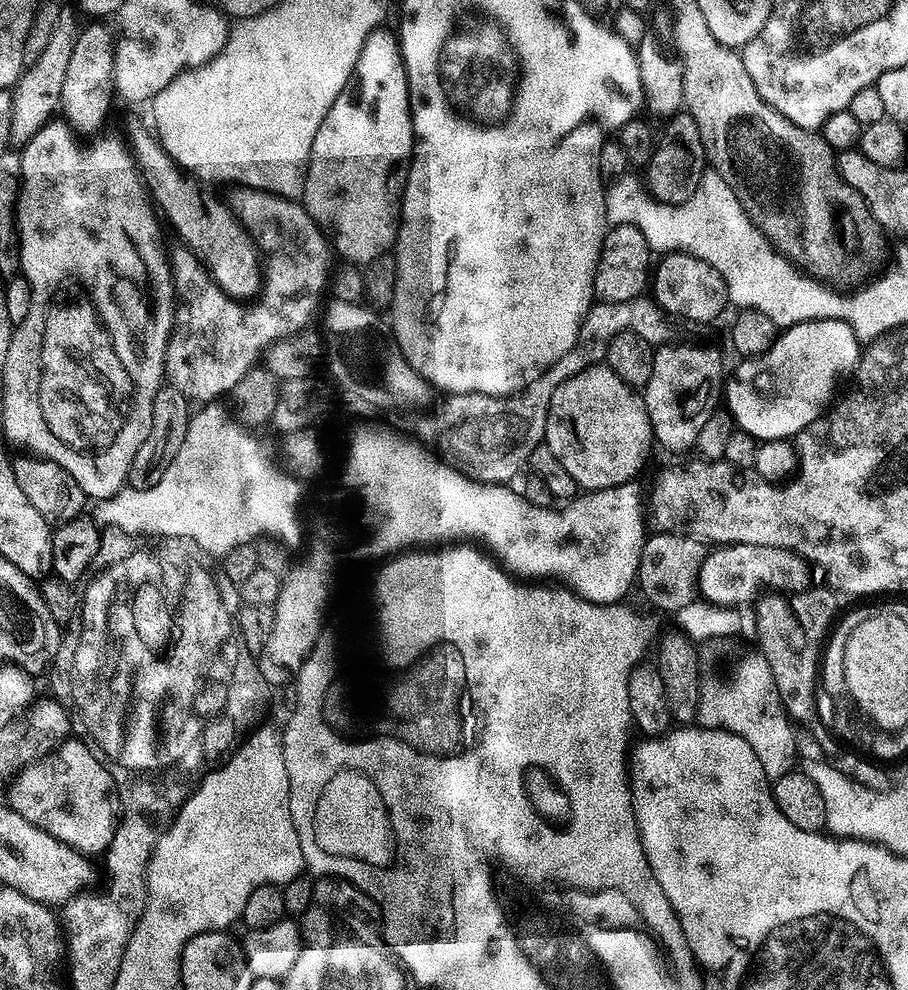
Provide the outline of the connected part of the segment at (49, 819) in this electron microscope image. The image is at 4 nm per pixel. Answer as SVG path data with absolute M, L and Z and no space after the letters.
M69 738L51 756L25 768L11 783L12 789L9 790L6 800L15 812L26 818L26 822L72 845L77 853L102 854L107 851L116 831L118 816L114 811L114 788L112 792L109 765L85 744Z

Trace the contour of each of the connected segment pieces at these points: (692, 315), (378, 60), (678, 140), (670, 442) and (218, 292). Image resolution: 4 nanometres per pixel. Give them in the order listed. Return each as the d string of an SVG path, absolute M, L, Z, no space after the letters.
M669 252L659 257L650 280L650 292L664 313L684 320L712 320L730 304L718 270L688 252Z
M377 30L368 35L364 43L362 54L356 63L354 83L342 90L326 114L322 126L318 128L318 134L314 136L314 146L310 150L308 159L308 172L304 175L304 195L302 203L306 211L314 218L314 222L324 229L330 237L330 243L335 255L340 256L352 266L367 266L378 257L385 255L395 245L396 235L400 233L400 204L404 201L404 187L408 181L408 165L412 159L414 137L412 134L412 108L408 104L408 71L404 68L404 58L400 54L400 42L395 31L384 32Z
M686 110L677 112L667 121L664 133L655 141L653 156L646 167L646 187L649 196L658 204L685 204L696 193L706 171L706 157L698 122Z
M664 344L654 351L654 370L642 389L655 443L674 452L695 449L702 426L718 411L726 384L724 356L704 344Z
M181 247L179 249L180 253L175 253L174 256L174 279L176 282L176 292L178 295L178 303L176 305L176 322L172 327L172 337L168 340L168 358L166 361L166 380L171 387L182 390L182 394L187 396L189 401L192 402L216 402L224 396L231 393L238 386L238 382L242 382L242 378L247 374L251 368L257 367L258 361L256 360L265 355L266 350L260 346L260 328L253 328L255 323L261 321L261 315L259 312L252 311L246 312L242 307L244 307L239 301L232 299L231 296L226 295L226 293L220 289L220 287L215 284L209 276L207 270L205 270L203 264L201 264L200 259L189 250L189 248Z

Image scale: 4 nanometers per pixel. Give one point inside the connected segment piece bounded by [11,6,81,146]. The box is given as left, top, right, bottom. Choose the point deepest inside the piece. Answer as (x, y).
(37, 93)

